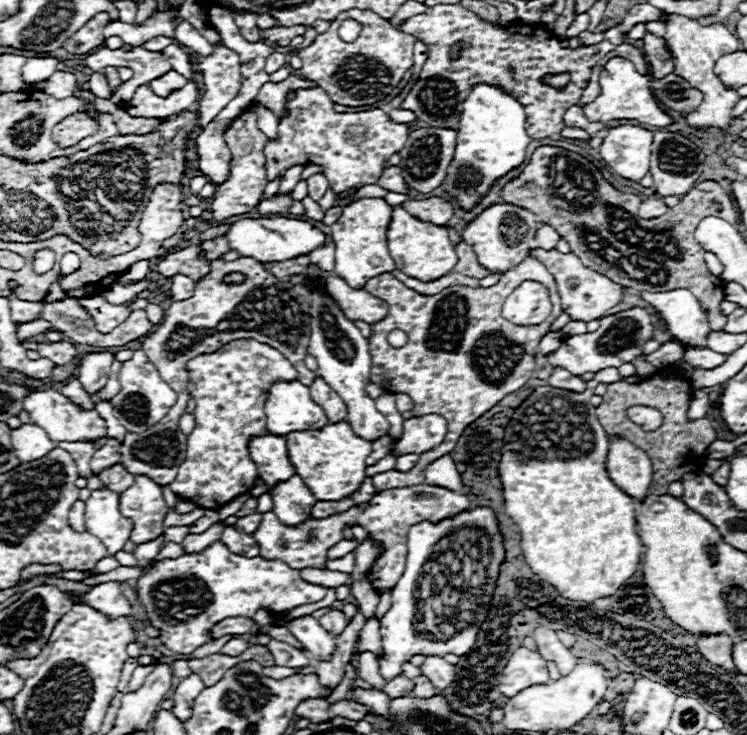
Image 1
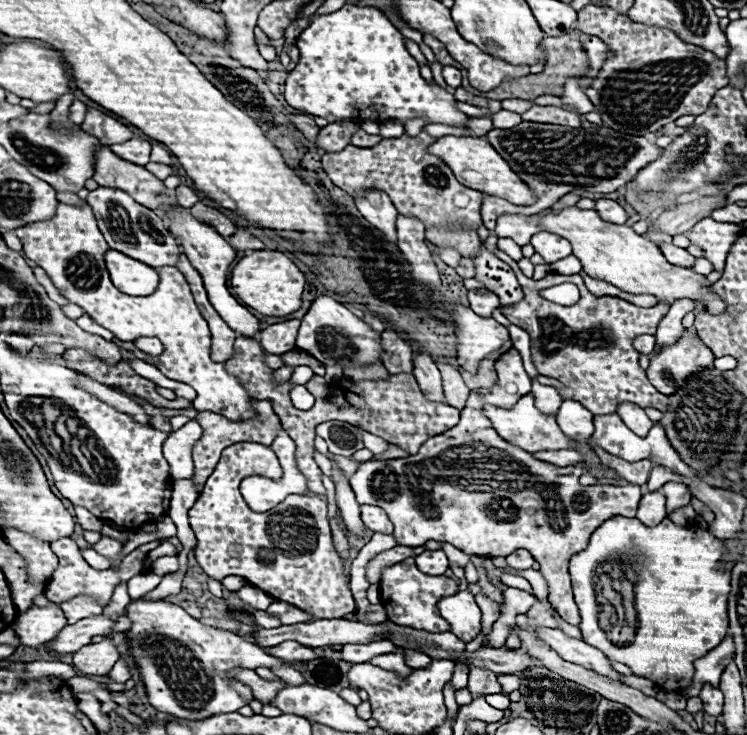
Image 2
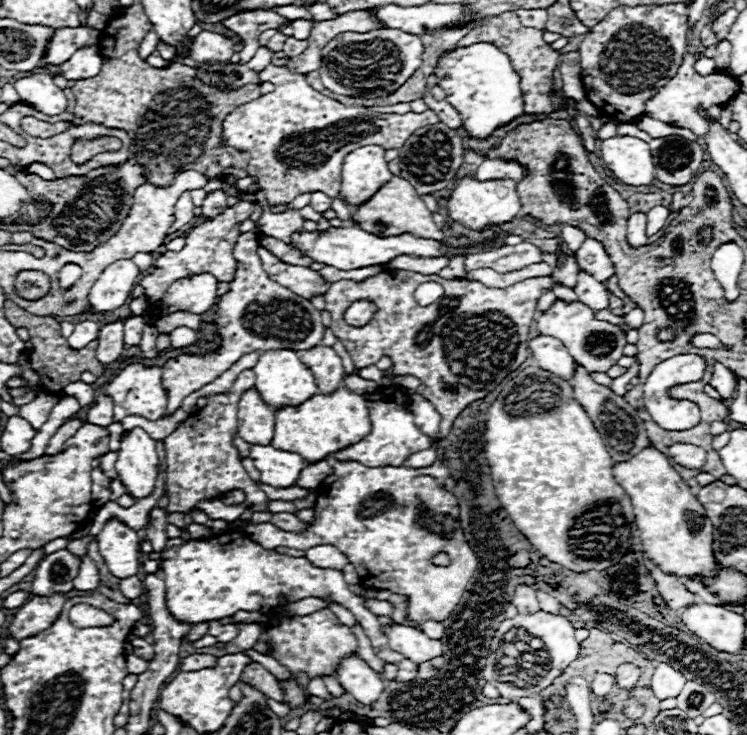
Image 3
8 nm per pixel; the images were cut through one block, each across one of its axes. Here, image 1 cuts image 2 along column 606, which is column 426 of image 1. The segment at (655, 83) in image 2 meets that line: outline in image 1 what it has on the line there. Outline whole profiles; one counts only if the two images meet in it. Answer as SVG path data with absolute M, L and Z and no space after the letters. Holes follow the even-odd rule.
M436 4L428 6L426 12L408 18L400 30L412 34L416 40L428 44L428 60L422 66L422 72L404 98L404 110L416 112L416 122L428 128L458 128L462 116L462 104L474 84L494 84L506 94L514 96L526 108L526 132L530 138L548 138L558 134L564 128L564 112L580 102L580 96L590 80L592 66L618 44L624 42L624 34L630 32L640 22L668 22L668 16L662 10L650 4L632 6L624 20L604 32L604 40L594 46L582 48L562 48L560 40L542 24L510 24L506 28L492 26L490 22L480 20L476 14L468 12L460 4ZM462 44L462 54L456 60L450 60L450 48ZM512 66L516 72L508 72ZM568 72L572 82L564 90L554 90L546 84L540 84L544 74Z

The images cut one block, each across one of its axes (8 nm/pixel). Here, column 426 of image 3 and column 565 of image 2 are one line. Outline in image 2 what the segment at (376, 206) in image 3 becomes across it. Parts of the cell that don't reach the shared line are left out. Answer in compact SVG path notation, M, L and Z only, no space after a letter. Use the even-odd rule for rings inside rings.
M572 206L564 208L560 214L548 214L540 222L530 222L528 216L502 216L498 218L494 232L498 238L512 238L518 246L524 246L530 244L532 234L542 230L556 232L558 236L570 240L572 254L582 262L582 270L596 280L606 280L630 294L656 296L658 302L666 304L674 304L680 298L690 298L694 302L696 300L702 302L704 312L710 314L726 312L726 302L710 290L712 284L706 280L706 276L696 274L690 268L670 264L654 242L636 234L626 224L604 222L594 210L578 210L576 206Z

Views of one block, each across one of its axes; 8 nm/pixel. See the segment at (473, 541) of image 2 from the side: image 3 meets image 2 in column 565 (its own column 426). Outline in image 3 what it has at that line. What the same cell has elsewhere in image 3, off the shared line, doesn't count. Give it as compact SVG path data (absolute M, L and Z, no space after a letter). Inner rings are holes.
M334 456L324 460L334 466L334 472L318 488L312 528L306 534L296 534L280 530L270 522L250 524L250 540L270 550L278 546L308 550L318 544L332 544L354 564L364 580L362 586L410 596L408 616L418 624L448 618L478 564L460 528L458 502L454 494L444 490L448 476L430 476L430 468L370 468L354 460L338 462ZM438 552L450 556L448 566L432 564Z

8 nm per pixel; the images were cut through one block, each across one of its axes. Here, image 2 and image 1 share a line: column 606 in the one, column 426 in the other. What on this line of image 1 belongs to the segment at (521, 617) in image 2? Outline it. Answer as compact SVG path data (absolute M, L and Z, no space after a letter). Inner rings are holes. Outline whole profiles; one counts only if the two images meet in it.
M428 656L424 666L422 666L422 674L438 688L448 688L454 680L456 680L456 668L452 664L448 664L444 658L440 656Z

